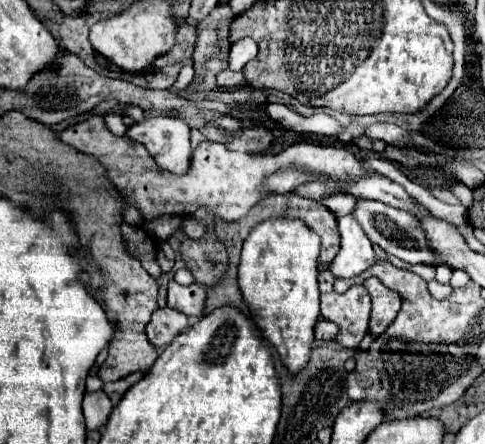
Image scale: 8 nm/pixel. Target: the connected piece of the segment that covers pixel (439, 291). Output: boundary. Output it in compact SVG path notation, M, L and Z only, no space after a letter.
M430 281L430 283L428 283L428 289L430 289L430 293L432 293L436 299L446 299L446 297L452 293L452 287L450 287L450 285L440 285L440 283L436 283L436 281Z

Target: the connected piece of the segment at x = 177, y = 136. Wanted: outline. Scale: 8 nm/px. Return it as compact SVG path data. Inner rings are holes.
M156 115L128 127L126 135L150 151L156 163L174 173L182 173L190 161L190 127L174 117Z

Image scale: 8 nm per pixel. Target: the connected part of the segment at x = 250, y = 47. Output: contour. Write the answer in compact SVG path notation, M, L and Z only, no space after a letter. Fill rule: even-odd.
M244 37L244 39L234 41L232 49L230 49L230 69L240 71L244 67L244 63L252 61L256 55L258 55L258 45L254 39Z

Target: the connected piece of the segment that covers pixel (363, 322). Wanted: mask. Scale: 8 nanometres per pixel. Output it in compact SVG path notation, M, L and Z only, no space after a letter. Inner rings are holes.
M328 267L320 269L318 283L320 283L320 301L322 301L322 315L328 321L340 325L338 343L346 347L358 347L362 337L368 333L370 321L370 295L364 285L354 285L346 293L336 293L332 283L334 275Z

